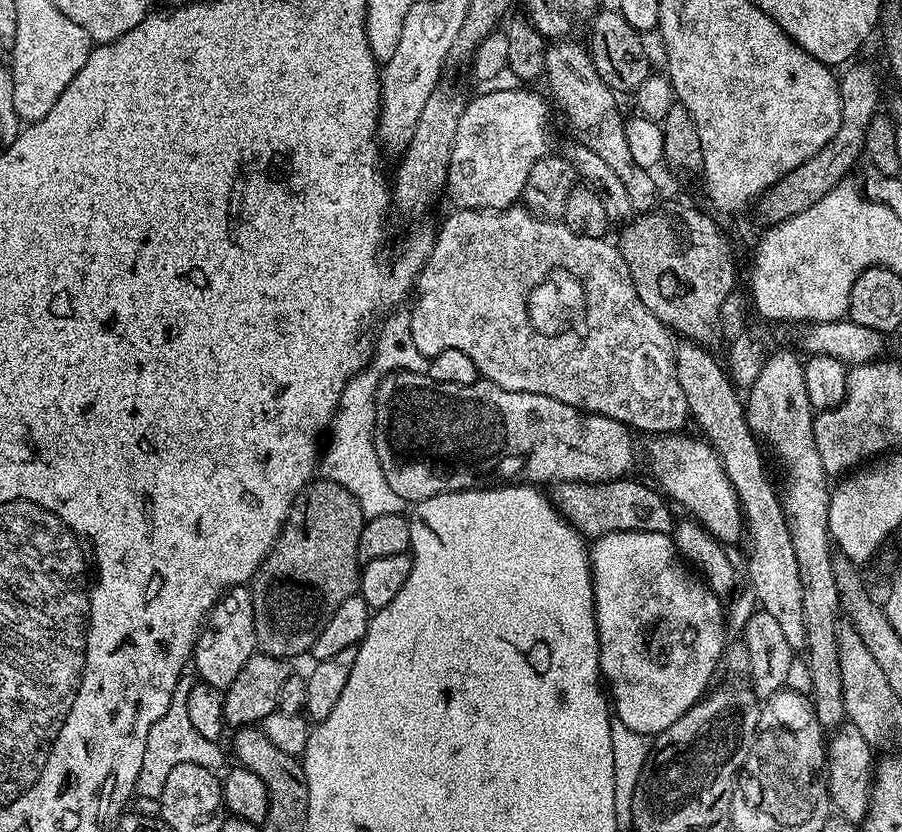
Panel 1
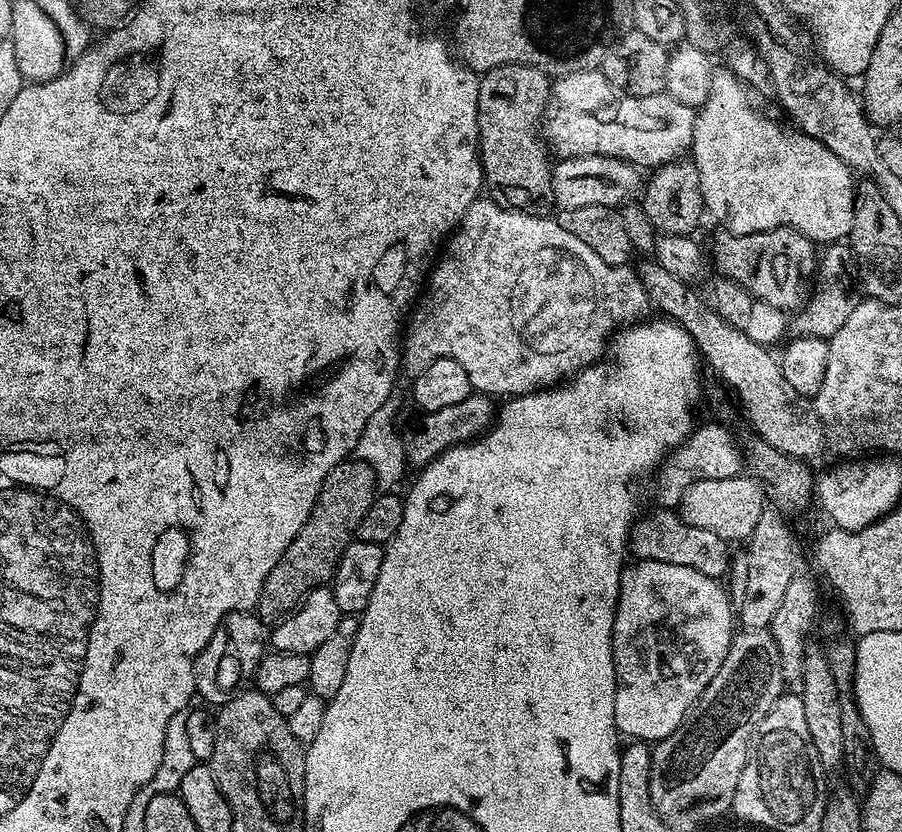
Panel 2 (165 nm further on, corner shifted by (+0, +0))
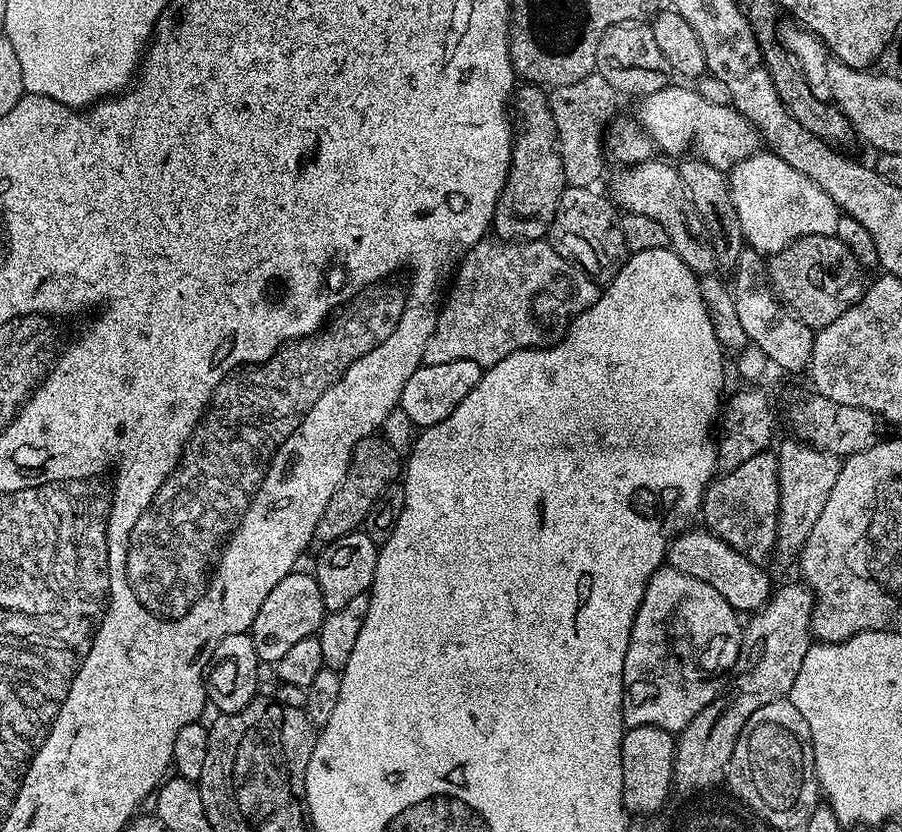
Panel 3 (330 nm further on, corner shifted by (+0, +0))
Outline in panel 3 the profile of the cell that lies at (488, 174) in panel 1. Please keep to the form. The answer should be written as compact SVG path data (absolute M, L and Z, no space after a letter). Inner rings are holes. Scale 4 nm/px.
M669 86L643 97L639 104L640 127L659 151L661 148L662 151L676 156L675 158L683 157L689 151L687 148L692 147L691 151L701 160L710 162L710 166L727 174L738 162L761 151L759 132L738 109L733 108L731 104L706 102L706 98L702 98L702 94L695 87Z

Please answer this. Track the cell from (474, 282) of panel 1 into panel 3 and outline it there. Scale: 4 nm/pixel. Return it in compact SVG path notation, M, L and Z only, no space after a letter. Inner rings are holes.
M499 238L482 239L466 253L454 273L446 299L436 317L434 334L430 342L426 342L424 363L469 360L486 369L502 362L506 354L527 348L549 347L564 339L570 314L585 312L599 298L601 291L597 281L553 248L547 239L515 242Z

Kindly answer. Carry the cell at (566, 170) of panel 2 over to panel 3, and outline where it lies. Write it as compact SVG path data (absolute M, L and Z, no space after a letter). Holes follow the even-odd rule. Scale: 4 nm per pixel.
M653 158L643 160L641 164L621 167L619 170L621 172L613 178L612 192L610 191L611 199L617 209L623 210L625 213L633 212L642 214L646 218L654 218L654 222L658 222L662 226L662 230L666 230L666 238L674 255L682 258L682 262L686 262L686 266L691 268L697 277L713 275L717 271L718 265L712 239L708 237L704 220L698 218L698 210L694 210L694 202L690 202L690 194L686 190L686 186L682 186L679 167L672 165L671 168L670 165L663 164L659 158Z

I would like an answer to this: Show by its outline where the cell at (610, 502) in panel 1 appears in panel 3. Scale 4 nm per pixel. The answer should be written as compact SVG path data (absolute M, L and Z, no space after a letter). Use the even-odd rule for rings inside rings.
M700 526L689 527L687 532L681 532L672 541L668 547L666 564L682 574L690 574L690 578L698 578L714 586L714 590L718 590L718 594L722 594L722 598L730 602L737 614L758 611L768 603L774 591L774 584L768 581L767 574L760 569L763 567L757 561L747 560L742 554L738 554L738 550L734 550L734 546L722 542L722 538Z

